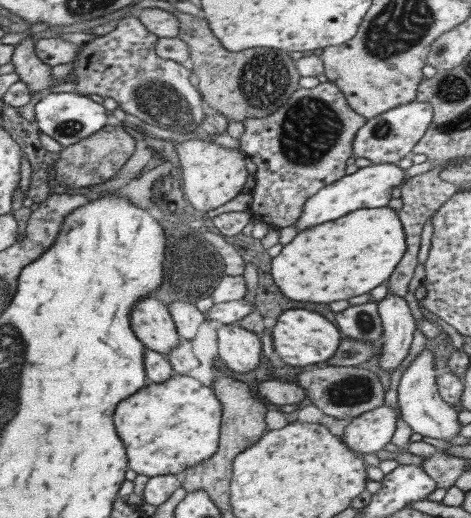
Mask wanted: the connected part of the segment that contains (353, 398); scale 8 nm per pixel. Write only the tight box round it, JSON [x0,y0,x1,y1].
[294,365,385,420]

